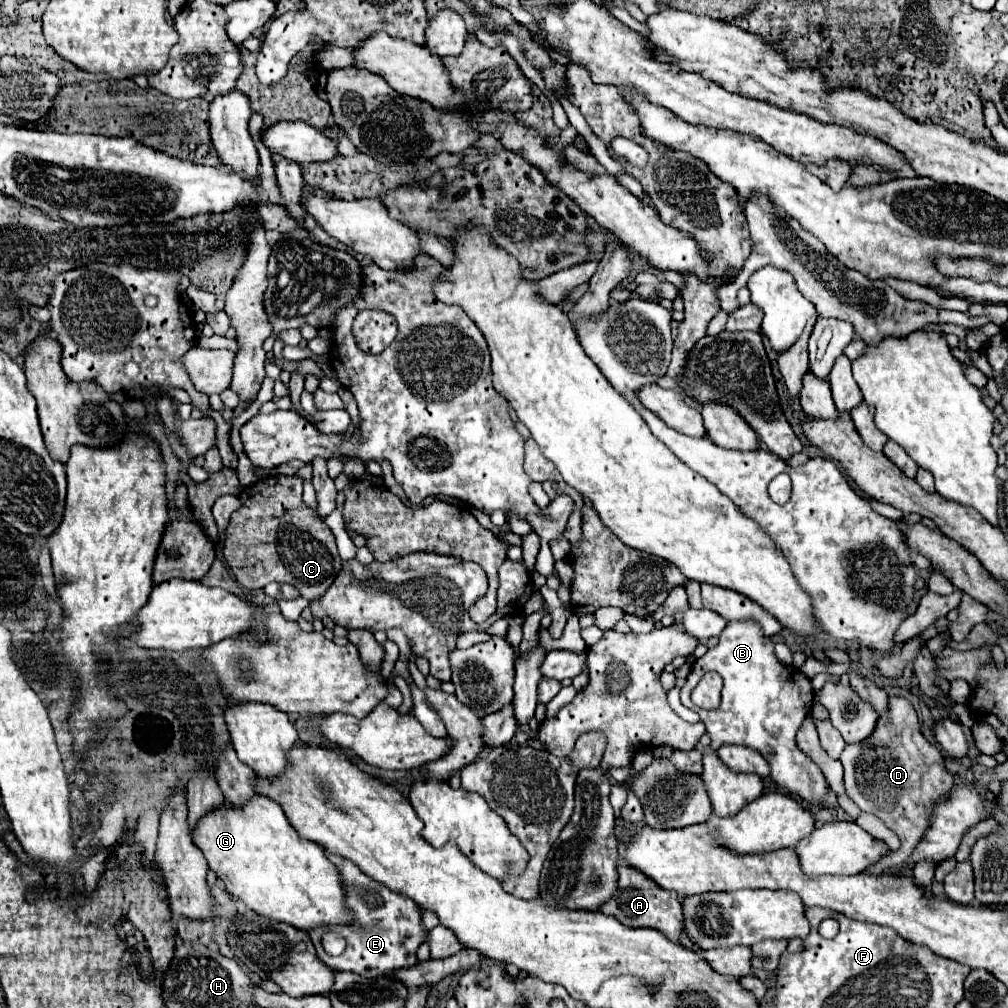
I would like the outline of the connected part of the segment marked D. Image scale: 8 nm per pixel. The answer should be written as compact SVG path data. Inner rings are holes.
M890 697L888 709L888 715L878 719L876 731L862 743L846 745L840 757L844 765L844 787L850 799L862 811L882 819L902 841L900 849L888 852L878 863L870 865L870 869L862 871L866 875L898 869L908 859L922 837L920 833L924 833L928 825L934 801L948 793L956 781L956 775L946 769L946 759L940 749L922 737L910 701L904 697Z

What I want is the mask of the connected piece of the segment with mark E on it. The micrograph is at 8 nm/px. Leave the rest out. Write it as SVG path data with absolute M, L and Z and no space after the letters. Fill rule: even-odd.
M328 853L328 859L340 869L344 887L346 887L346 903L354 911L354 923L348 927L342 925L328 925L328 927L316 927L310 931L312 943L316 947L316 953L324 965L328 965L332 971L352 971L362 977L380 977L380 975L392 975L400 969L408 969L416 963L416 951L420 941L426 941L426 931L420 923L420 907L414 905L408 897L394 893L386 889L384 885L372 881L356 865L352 865L348 859L336 857ZM324 929L336 931L346 939L346 949L338 957L330 957L322 949L322 935Z

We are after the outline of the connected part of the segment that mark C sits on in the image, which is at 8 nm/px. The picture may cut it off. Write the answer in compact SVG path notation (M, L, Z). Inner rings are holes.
M264 477L242 489L238 497L242 505L232 513L224 535L224 559L236 581L246 589L262 589L272 581L290 583L308 601L326 593L342 571L342 559L328 525L314 517L302 501L302 479Z

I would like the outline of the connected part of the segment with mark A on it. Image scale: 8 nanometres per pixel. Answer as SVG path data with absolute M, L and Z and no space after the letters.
M620 865L620 879L618 879L618 893L602 905L600 909L604 915L614 915L626 927L650 927L664 933L670 941L680 943L682 937L682 909L676 893L668 893L666 889L656 887L654 881L644 877L640 871L630 869L628 865Z

